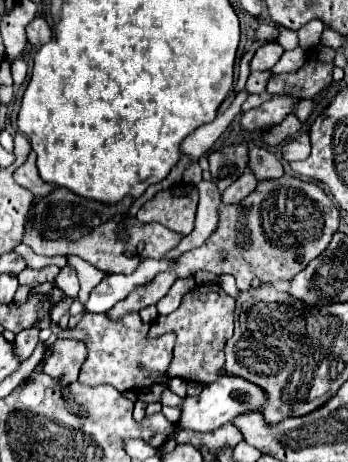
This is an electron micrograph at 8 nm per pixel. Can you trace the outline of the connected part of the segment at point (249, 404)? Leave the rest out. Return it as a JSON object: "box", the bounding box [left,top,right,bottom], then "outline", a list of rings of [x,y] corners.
{"box":[176,377,266,431],"outline":[[[220,377],[218,381],[206,385],[200,395],[194,397],[184,397],[180,403],[180,419],[176,423],[178,429],[192,429],[192,431],[214,431],[226,423],[230,423],[238,413],[244,413],[246,409],[256,409],[264,407],[266,395],[258,385],[252,385],[250,381],[242,381],[240,377]]]}

